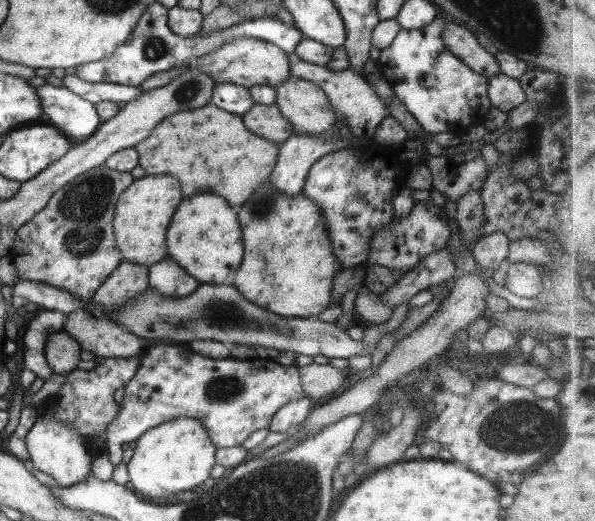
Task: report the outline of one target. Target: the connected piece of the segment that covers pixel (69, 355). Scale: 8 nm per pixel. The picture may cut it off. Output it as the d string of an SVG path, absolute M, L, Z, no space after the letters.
M63 329L51 333L44 347L45 357L53 373L68 375L81 361L82 347Z

